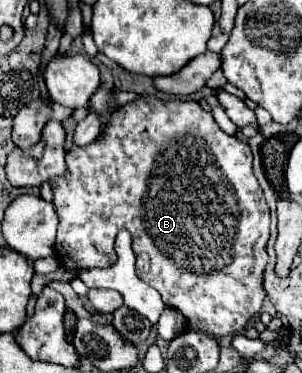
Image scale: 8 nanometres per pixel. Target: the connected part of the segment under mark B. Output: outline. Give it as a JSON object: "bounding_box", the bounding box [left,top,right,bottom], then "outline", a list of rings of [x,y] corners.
{"bounding_box":[50,96,270,336],"outline":[[[142,96],[136,98],[134,102],[128,102],[126,106],[118,108],[100,142],[92,142],[84,148],[80,146],[72,146],[72,150],[66,154],[66,172],[62,176],[56,176],[50,180],[52,192],[54,192],[54,208],[58,214],[58,238],[56,238],[56,248],[58,248],[58,258],[60,254],[64,256],[64,260],[68,260],[74,268],[78,270],[88,270],[88,268],[108,268],[112,266],[112,262],[116,262],[116,252],[114,252],[114,238],[118,234],[118,230],[126,228],[132,234],[132,250],[136,254],[136,276],[146,282],[152,284],[164,298],[164,304],[178,308],[184,318],[188,318],[190,326],[202,332],[208,332],[212,336],[226,336],[226,334],[234,334],[244,330],[246,322],[258,314],[258,310],[262,308],[264,302],[264,288],[260,286],[262,282],[262,272],[264,266],[268,262],[268,254],[266,254],[266,242],[268,242],[268,226],[270,226],[270,210],[268,204],[264,200],[264,194],[258,186],[256,176],[252,174],[252,152],[250,146],[234,136],[228,136],[220,130],[220,126],[216,124],[216,120],[212,118],[210,112],[202,110],[198,102],[194,100],[158,100],[156,96]]]}

